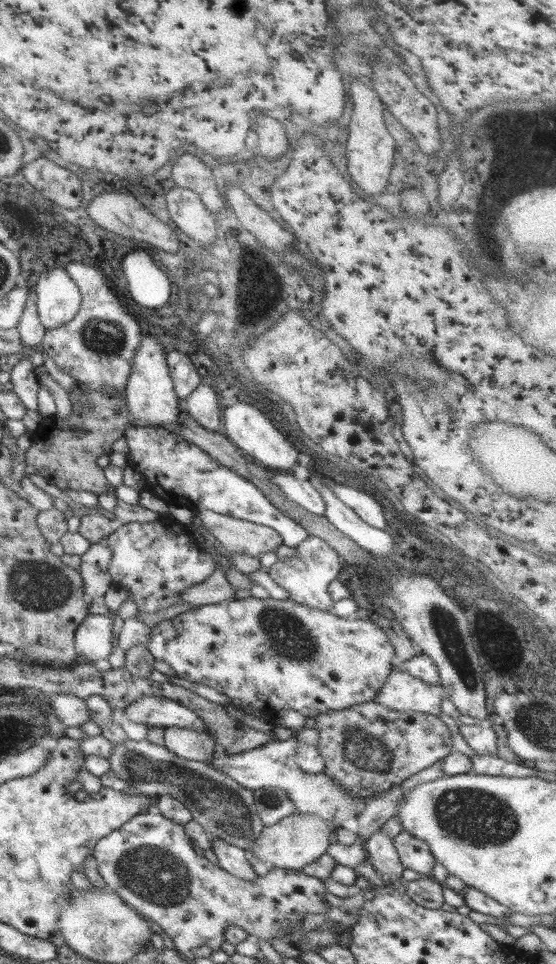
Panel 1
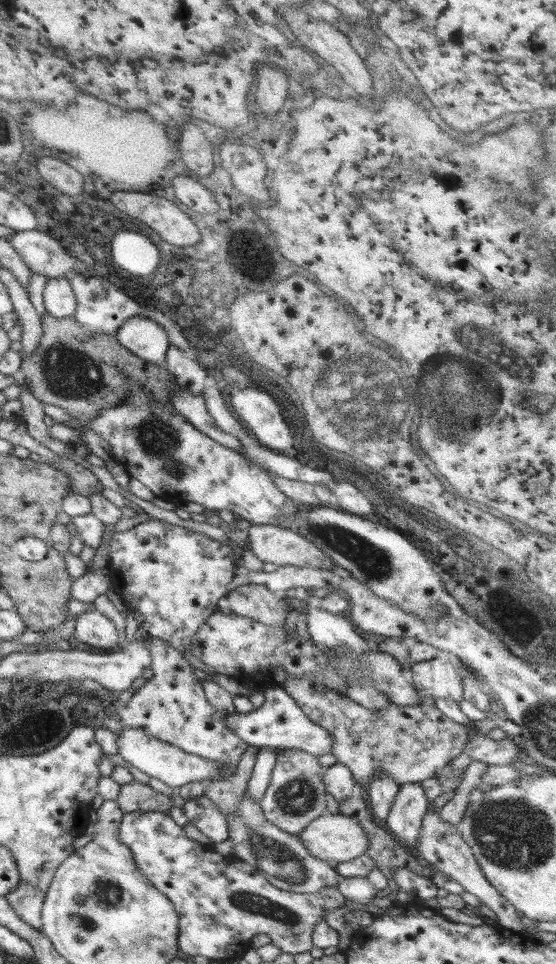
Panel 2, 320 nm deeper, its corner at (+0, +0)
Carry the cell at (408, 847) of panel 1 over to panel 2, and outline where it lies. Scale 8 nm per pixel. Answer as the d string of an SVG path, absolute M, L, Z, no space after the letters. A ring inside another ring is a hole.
M404 783L399 785L386 818L386 826L392 836L416 853L420 827L428 808L428 798L424 795L421 783Z

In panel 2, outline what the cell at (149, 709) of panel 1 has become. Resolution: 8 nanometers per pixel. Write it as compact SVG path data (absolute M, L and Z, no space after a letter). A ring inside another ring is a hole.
M278 684L265 686L265 700L258 709L249 713L237 711L225 715L225 723L248 745L258 748L296 749L313 754L315 757L330 754L333 738L330 732L312 722L297 705L297 702Z

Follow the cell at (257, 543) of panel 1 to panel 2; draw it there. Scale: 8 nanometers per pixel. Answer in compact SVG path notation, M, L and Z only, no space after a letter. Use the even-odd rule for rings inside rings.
M252 525L248 530L248 548L263 563L293 565L339 572L336 564L312 542L274 525Z

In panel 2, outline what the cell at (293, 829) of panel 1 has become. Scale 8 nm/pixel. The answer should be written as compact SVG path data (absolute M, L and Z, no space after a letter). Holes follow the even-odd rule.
M325 812L298 836L308 852L332 865L367 854L369 838L363 826L344 814Z

